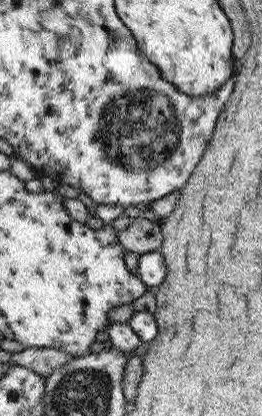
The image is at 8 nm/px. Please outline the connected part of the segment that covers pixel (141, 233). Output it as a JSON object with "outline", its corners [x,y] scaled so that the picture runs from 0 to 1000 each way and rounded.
{"outline":[[[542,522],[504,524],[500,531],[477,550],[447,558],[447,575],[462,594],[523,613],[607,603],[618,589],[611,536]]]}

